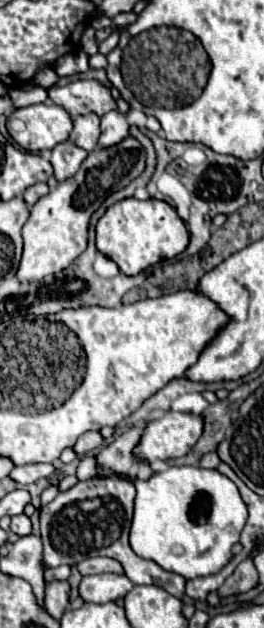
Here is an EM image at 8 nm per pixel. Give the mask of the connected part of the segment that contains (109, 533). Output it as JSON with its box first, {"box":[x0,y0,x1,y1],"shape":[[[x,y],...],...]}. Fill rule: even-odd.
{"box":[40,476,186,600],"shape":[[[104,476],[78,482],[68,492],[60,492],[50,504],[46,504],[40,510],[40,530],[42,530],[42,544],[44,544],[42,564],[48,570],[62,564],[74,566],[94,556],[108,556],[124,566],[126,576],[134,584],[160,586],[172,596],[184,600],[184,584],[186,584],[184,576],[166,572],[164,568],[158,568],[158,564],[154,564],[152,560],[142,560],[130,548],[128,532],[130,532],[134,496],[136,496],[136,488],[132,482],[112,480]]]}

